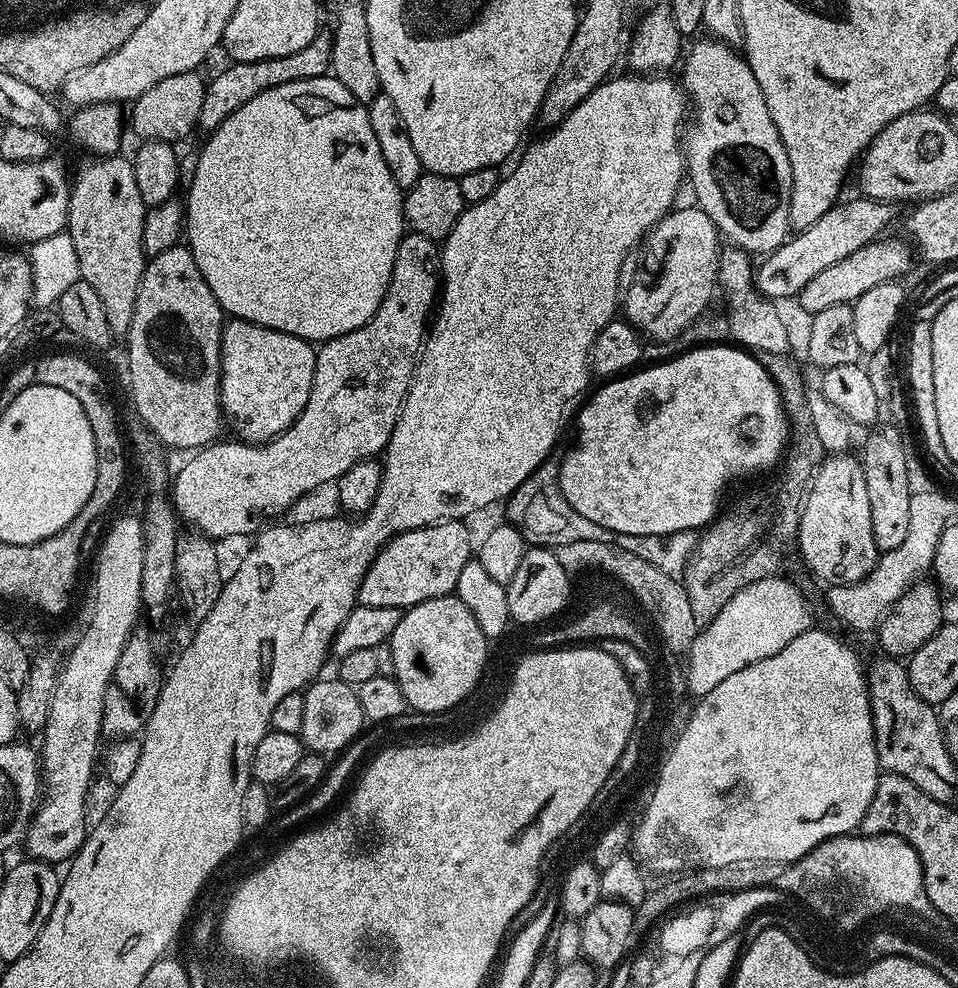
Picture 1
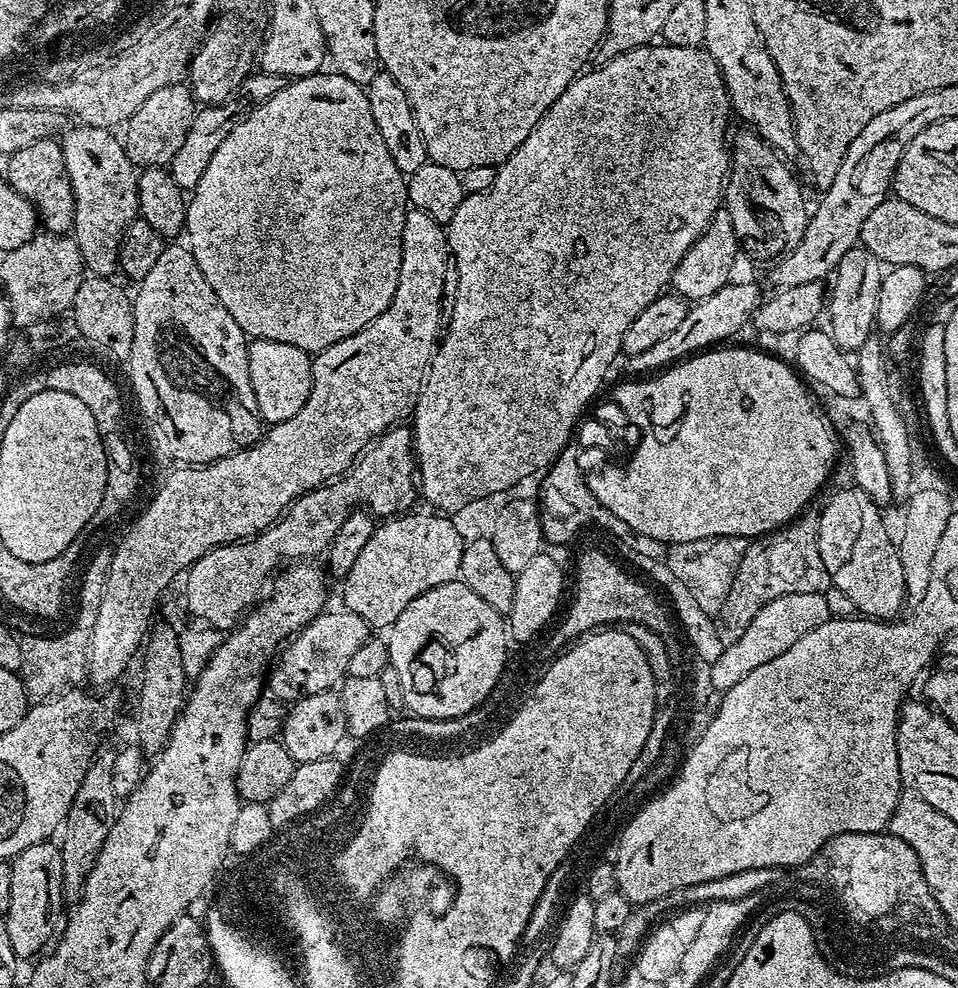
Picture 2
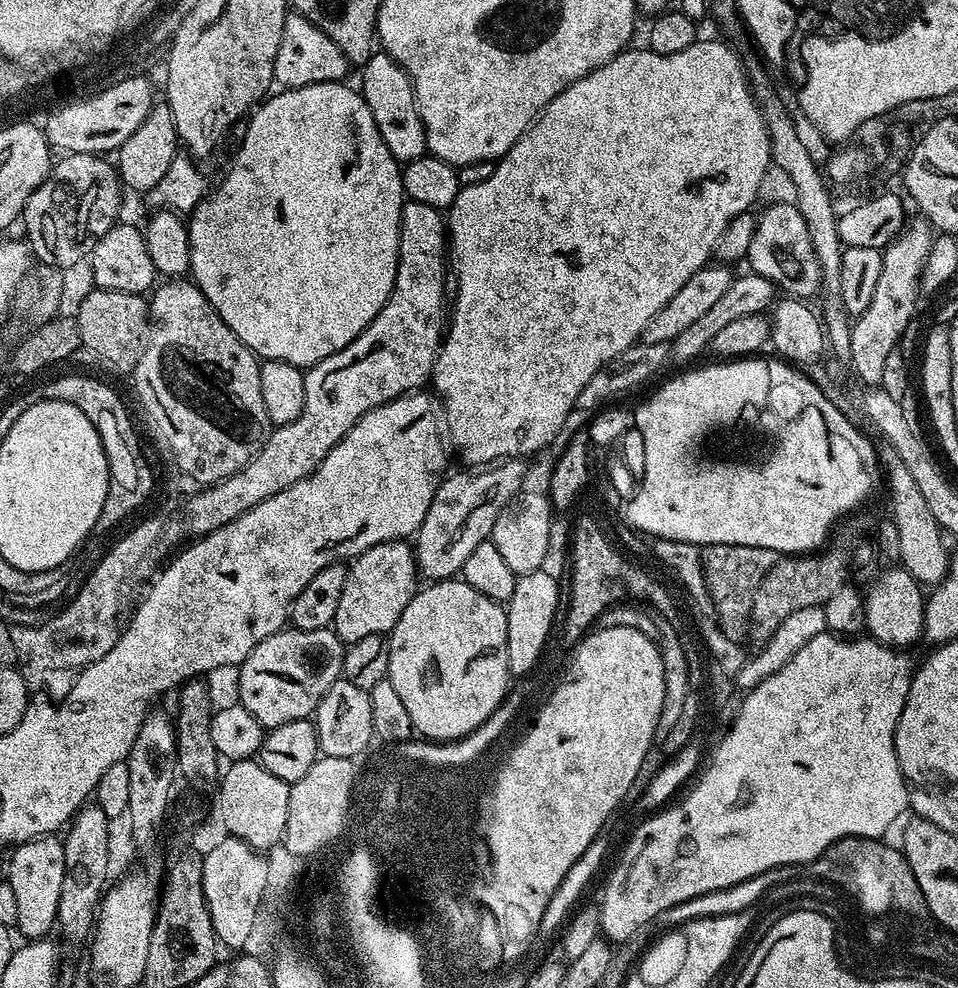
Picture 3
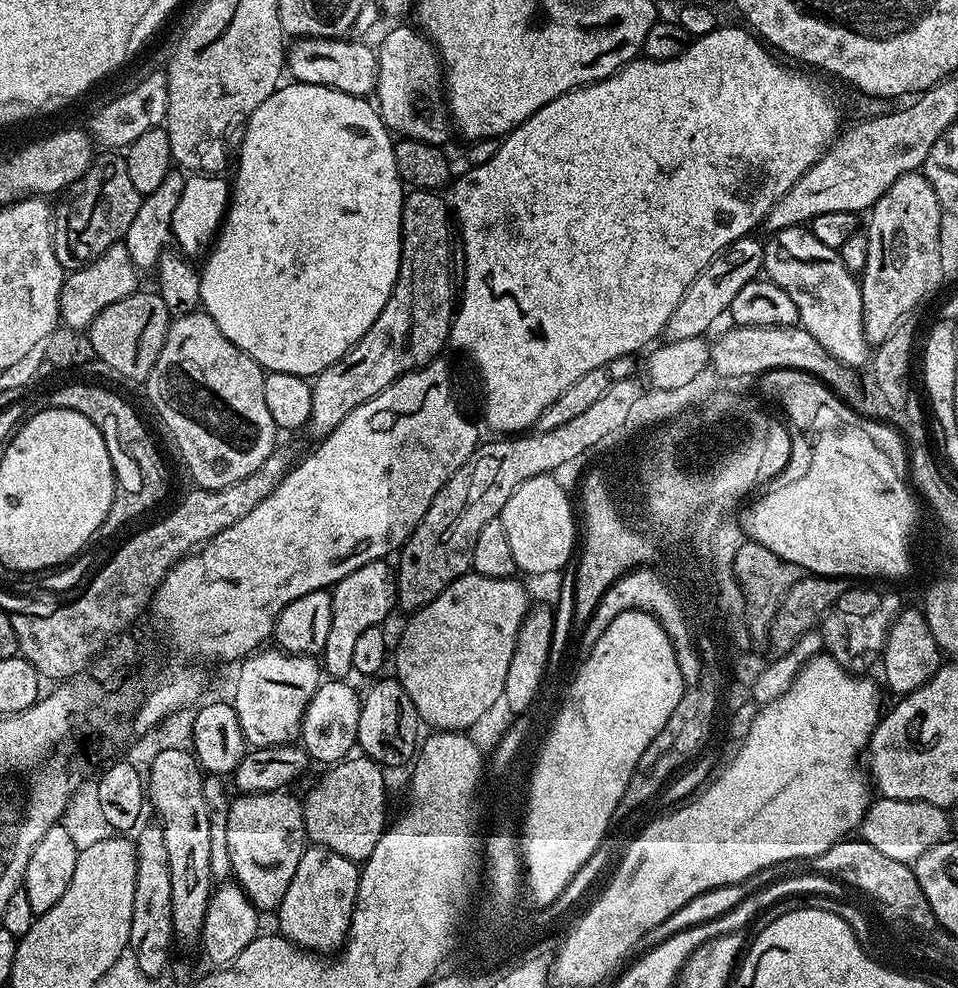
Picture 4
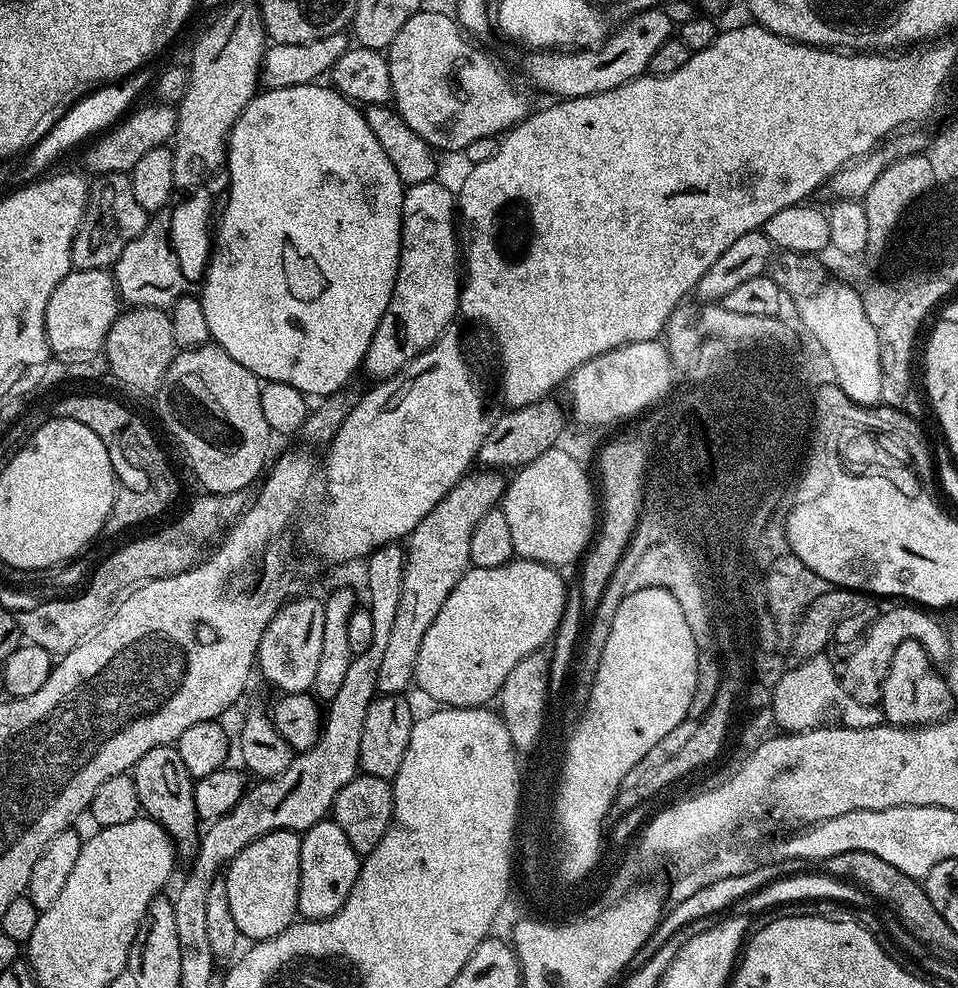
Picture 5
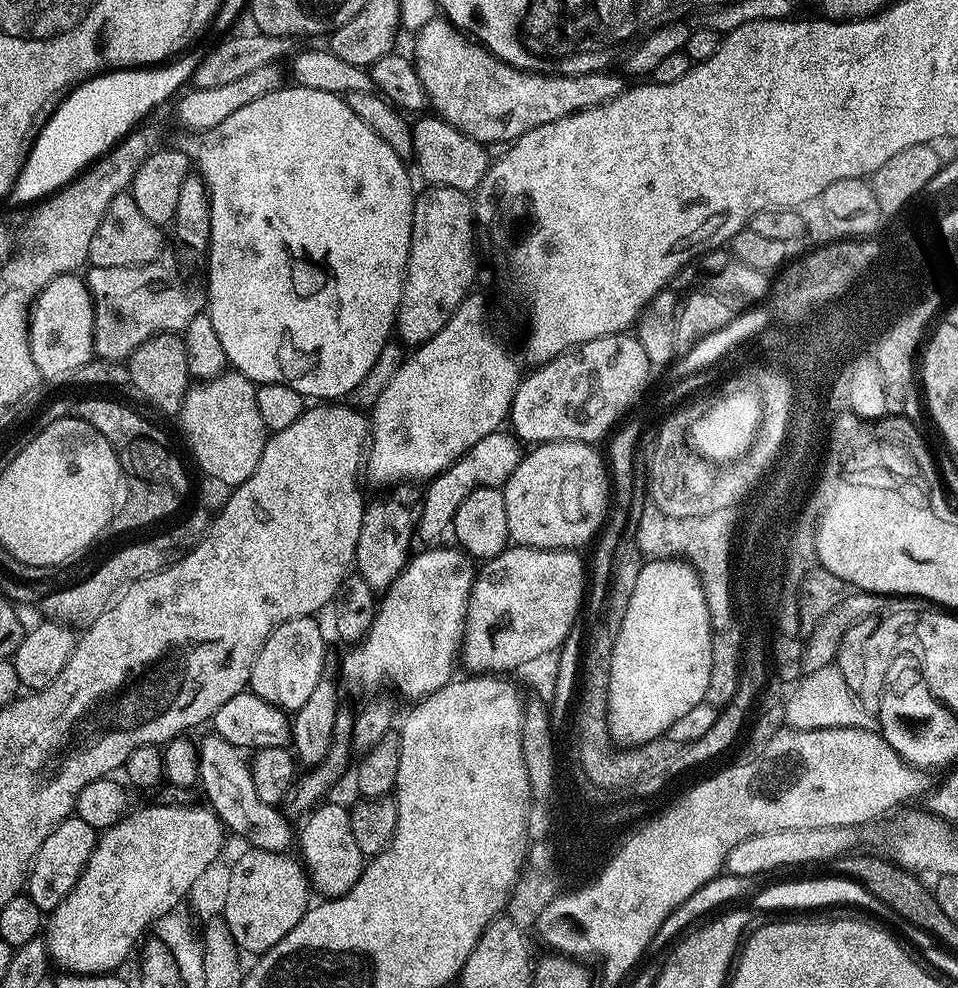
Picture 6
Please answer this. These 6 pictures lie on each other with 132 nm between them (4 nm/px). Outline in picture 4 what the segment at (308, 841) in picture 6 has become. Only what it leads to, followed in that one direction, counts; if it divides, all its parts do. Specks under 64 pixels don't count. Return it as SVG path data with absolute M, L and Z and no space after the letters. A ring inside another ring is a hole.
M305 847L298 870L294 870L294 878L278 909L279 935L285 936L293 946L309 952L335 953L348 939L348 927L352 925L352 913L356 910L359 885L360 868L357 861L342 858L342 854L329 848Z

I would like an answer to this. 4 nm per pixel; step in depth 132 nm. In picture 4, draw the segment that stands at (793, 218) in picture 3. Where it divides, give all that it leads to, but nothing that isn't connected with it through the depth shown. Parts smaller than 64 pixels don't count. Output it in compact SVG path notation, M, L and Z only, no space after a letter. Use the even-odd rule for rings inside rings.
M804 226L787 228L771 233L763 241L763 275L772 280L798 306L799 327L805 328L818 338L822 350L841 360L853 370L867 365L870 360L870 346L862 326L862 294L859 279L842 262L837 249L818 242L814 234Z

